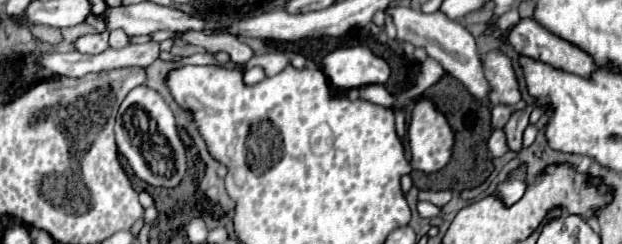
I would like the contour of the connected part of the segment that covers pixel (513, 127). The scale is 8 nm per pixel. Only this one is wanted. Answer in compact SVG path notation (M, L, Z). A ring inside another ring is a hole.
M535 105L523 109L521 113L513 113L509 123L505 125L505 135L507 135L507 145L509 145L509 151L513 153L519 153L523 149L523 131L525 127L529 125L529 115L531 111L535 109Z

